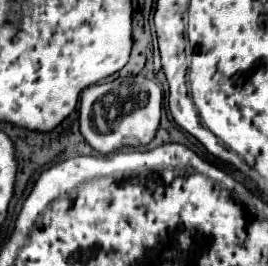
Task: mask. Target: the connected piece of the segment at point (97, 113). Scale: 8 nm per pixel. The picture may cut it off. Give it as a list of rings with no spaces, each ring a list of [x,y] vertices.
[[[126,76],[106,84],[94,84],[80,94],[80,132],[100,154],[110,154],[126,146],[146,146],[156,136],[162,100],[162,88],[146,76]]]

